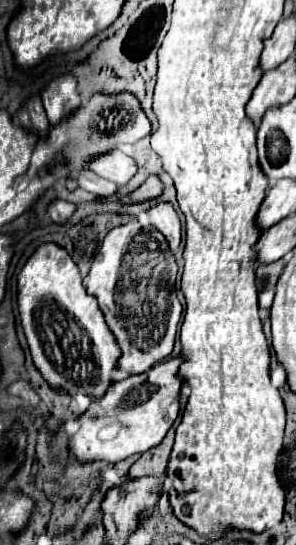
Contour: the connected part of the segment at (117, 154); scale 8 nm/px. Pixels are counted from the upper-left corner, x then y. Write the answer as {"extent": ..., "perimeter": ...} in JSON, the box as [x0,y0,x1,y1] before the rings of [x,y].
{"extent":[89,149,137,187],"perimeter":[[[111,149],[103,155],[95,155],[95,159],[89,161],[89,169],[99,177],[113,181],[115,185],[121,187],[121,185],[127,185],[127,181],[135,175],[137,163],[121,149]]]}

